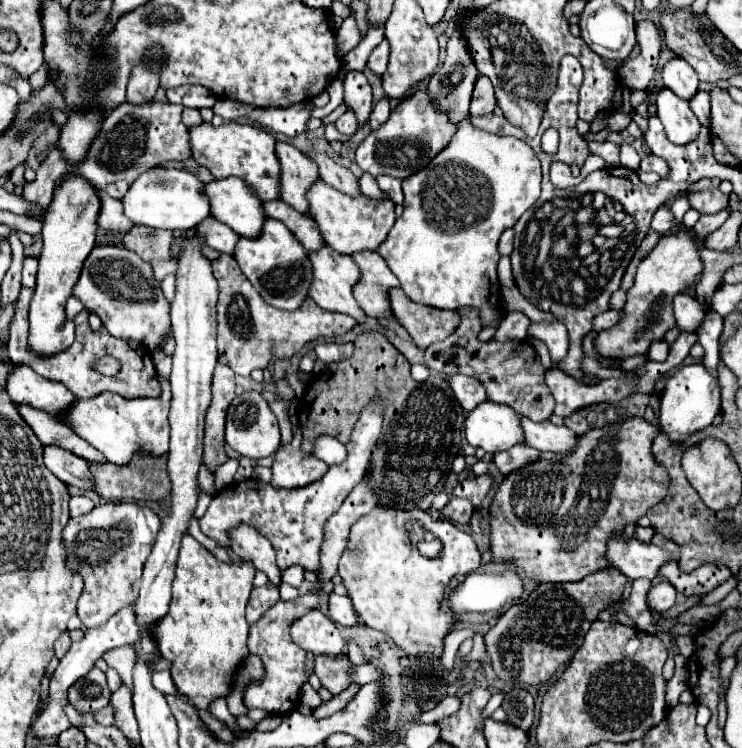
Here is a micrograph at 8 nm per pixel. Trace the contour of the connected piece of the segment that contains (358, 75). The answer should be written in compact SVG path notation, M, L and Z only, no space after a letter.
M349 72L343 82L357 82L357 122L361 128L371 116L371 86L363 72Z

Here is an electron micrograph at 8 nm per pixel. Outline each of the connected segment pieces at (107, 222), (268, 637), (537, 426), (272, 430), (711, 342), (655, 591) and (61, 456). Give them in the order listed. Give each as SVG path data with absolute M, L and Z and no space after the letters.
M99 190L101 196L101 214L99 214L99 226L105 230L119 230L119 232L129 232L129 228L133 226L131 220L125 218L123 214L123 204L121 200L115 200L107 194L103 194Z
M307 594L307 596L299 596L291 602L283 602L279 600L275 606L271 606L249 630L249 640L247 640L247 650L249 654L257 654L263 660L265 672L267 676L251 682L245 688L243 694L243 702L249 710L265 710L267 714L275 714L275 716L283 716L287 712L291 712L297 704L299 704L299 690L305 684L305 670L303 670L303 660L305 660L305 650L299 650L299 646L295 646L291 642L289 636L289 626L291 622L295 622L297 618L301 618L305 612L309 612L311 608L317 606L317 596Z
M521 416L525 442L541 452L569 452L575 446L575 432L567 426L555 426L549 420L531 422Z
M249 390L249 392L243 392L239 396L233 398L229 410L227 410L227 428L225 428L225 440L227 444L239 452L241 456L245 458L253 458L253 460L259 460L259 458L267 458L271 454L277 452L279 448L279 424L277 424L277 418L275 414L271 412L267 400L263 398L261 392L257 390Z
M708 311L701 328L697 330L699 336L699 344L705 348L705 360L703 364L709 370L717 370L717 362L719 362L719 336L723 330L723 318L717 312Z
M659 582L657 586L653 586L647 594L647 604L651 610L657 612L665 612L673 606L673 598L675 598L675 590L669 582Z
M43 446L45 466L63 482L73 484L81 490L93 490L91 478L87 472L87 462L83 458L59 448L59 446Z

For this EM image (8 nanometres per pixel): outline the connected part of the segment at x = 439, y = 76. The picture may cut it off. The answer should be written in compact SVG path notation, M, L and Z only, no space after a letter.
M455 30L447 44L445 62L437 68L437 72L431 76L429 86L427 86L427 92L435 104L435 110L439 110L441 114L447 114L447 118L451 118L451 124L461 122L469 114L469 100L471 100L471 92L473 92L473 84L475 84L477 76L479 76L479 72L477 72L471 56L465 50L465 42L461 40L461 34Z

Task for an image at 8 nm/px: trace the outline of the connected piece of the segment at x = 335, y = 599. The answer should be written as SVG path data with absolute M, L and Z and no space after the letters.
M337 594L329 596L329 618L337 624L343 624L343 626L357 624L357 614L355 614L353 604L347 596L337 596Z

